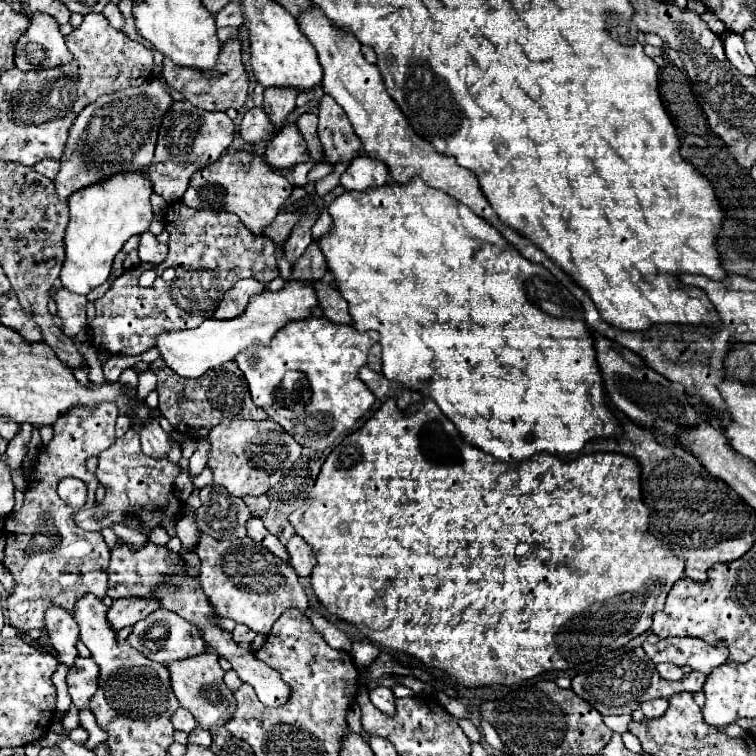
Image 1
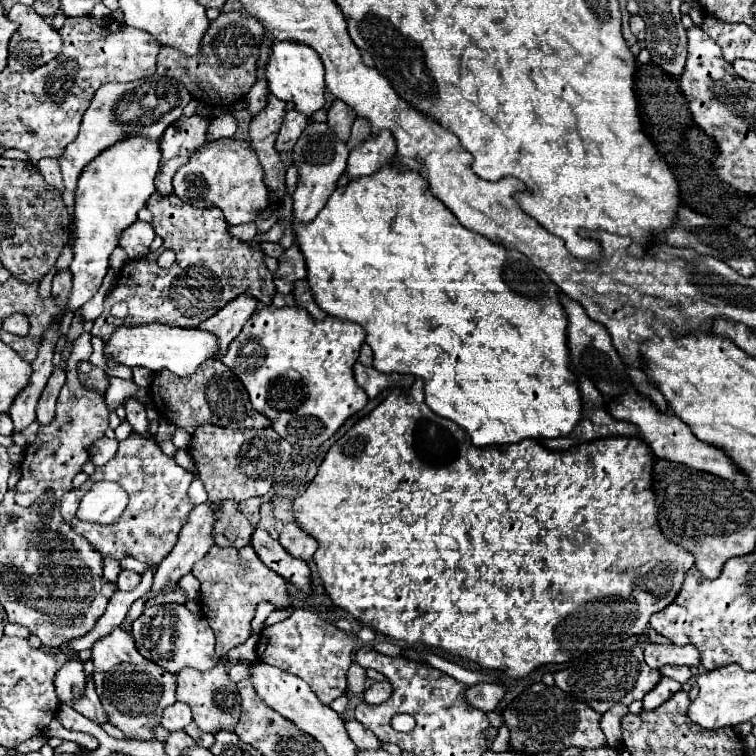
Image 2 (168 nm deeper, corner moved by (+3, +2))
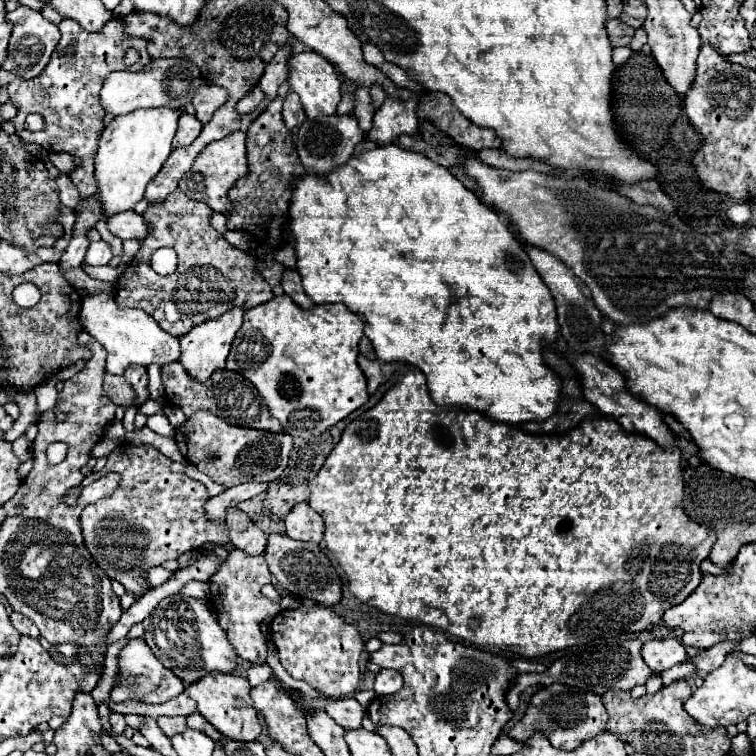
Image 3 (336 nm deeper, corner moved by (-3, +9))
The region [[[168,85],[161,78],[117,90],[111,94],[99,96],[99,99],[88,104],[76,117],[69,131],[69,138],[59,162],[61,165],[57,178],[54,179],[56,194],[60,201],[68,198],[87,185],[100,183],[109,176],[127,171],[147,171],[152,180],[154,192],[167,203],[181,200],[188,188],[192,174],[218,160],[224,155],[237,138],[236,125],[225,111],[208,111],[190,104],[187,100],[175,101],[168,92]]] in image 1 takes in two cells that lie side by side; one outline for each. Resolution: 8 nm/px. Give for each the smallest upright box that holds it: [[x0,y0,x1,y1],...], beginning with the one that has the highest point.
[[53,77,175,201],[148,100,237,203]]

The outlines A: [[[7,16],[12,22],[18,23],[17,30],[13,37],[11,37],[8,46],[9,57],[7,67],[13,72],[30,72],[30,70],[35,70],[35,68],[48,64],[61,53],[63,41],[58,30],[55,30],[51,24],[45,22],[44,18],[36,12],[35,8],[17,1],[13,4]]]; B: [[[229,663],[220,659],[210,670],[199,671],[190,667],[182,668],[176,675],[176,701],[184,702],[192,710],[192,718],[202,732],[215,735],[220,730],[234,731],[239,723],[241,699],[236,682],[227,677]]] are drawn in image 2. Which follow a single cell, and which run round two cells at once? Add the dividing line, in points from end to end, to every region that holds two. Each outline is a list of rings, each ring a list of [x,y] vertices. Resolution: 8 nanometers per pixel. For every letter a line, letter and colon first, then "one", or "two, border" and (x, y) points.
A: one
B: one

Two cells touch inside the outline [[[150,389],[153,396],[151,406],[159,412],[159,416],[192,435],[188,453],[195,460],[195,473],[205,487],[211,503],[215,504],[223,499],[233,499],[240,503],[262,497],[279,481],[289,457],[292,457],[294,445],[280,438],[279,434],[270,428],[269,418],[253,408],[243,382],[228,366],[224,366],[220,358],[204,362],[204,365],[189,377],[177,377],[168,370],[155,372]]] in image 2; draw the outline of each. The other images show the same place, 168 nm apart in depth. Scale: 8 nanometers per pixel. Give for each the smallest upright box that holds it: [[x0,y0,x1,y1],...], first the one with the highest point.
[[150,358,271,435],[188,424,294,503]]

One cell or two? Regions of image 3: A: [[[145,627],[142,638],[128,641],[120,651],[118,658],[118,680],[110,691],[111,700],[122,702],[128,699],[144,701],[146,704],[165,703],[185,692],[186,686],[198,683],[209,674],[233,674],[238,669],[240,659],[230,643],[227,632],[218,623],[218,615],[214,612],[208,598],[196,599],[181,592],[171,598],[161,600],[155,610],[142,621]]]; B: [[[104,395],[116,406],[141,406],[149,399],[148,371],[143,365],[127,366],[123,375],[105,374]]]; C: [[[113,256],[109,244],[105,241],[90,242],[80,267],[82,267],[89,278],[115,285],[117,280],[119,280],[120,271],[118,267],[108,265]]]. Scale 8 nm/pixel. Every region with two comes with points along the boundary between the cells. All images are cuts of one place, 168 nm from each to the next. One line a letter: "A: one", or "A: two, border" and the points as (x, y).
A: two, border (142, 637), (151, 653), (186, 685)
B: two, border (124, 375), (124, 378), (134, 390), (138, 405)
C: two, border (84, 259), (88, 265), (107, 265)

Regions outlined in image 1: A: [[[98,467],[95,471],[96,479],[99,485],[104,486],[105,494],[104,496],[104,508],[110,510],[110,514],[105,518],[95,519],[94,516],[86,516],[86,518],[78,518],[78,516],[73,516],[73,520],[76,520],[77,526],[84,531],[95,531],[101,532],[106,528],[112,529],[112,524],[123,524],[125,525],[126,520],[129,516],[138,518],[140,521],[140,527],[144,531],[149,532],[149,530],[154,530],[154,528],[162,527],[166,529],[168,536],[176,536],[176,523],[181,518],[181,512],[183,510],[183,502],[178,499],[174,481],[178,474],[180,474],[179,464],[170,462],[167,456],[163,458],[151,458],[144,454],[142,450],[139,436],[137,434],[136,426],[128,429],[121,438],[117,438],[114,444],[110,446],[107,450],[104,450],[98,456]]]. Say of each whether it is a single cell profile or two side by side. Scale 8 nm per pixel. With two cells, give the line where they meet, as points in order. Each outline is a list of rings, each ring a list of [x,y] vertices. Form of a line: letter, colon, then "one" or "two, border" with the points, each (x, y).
A: one

